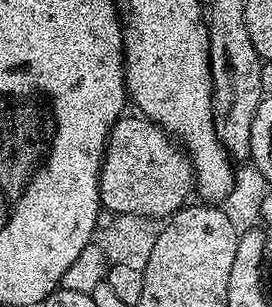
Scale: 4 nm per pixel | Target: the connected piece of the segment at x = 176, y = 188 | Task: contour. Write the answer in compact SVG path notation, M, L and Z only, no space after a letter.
M121 116L114 122L108 136L108 146L104 148L104 158L100 164L100 204L114 213L132 213L134 216L169 218L183 209L188 197L194 193L194 174L187 153L159 125L143 116Z

